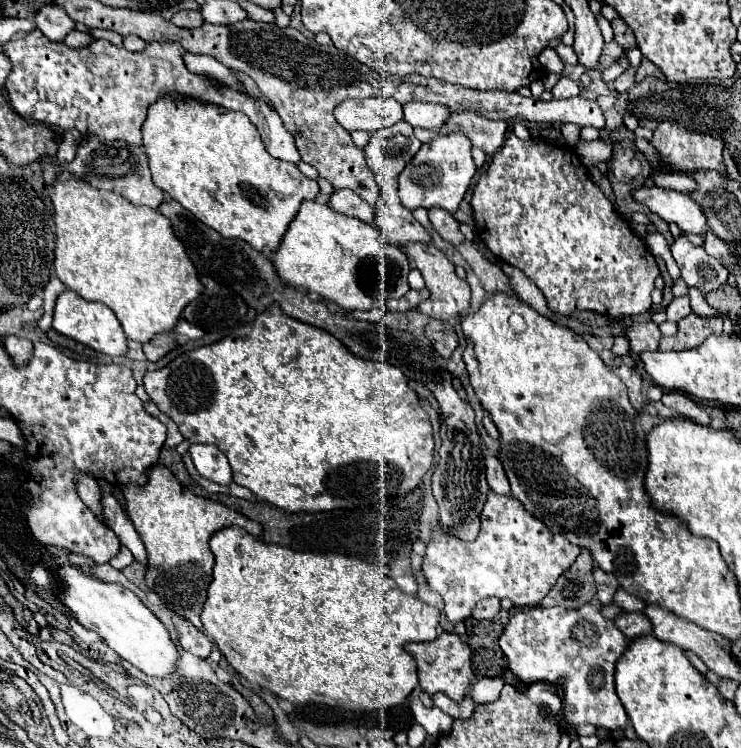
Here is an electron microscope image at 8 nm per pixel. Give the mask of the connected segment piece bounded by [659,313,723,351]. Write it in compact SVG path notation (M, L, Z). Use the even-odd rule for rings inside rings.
M691 313L677 323L677 333L673 337L661 339L659 351L699 347L709 335L721 335L721 333L723 333L723 319L719 315L699 317Z

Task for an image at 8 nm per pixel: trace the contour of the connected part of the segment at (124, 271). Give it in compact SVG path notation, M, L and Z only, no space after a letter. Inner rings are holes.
M57 173L51 201L55 207L57 227L55 273L65 287L83 299L107 305L117 315L131 341L145 343L155 335L173 333L183 317L183 309L203 293L203 285L183 243L173 235L169 219L149 207L135 207L117 193L97 191L65 173Z

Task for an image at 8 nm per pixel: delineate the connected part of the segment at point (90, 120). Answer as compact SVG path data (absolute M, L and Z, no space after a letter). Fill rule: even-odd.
M37 31L17 33L17 37L5 45L5 53L13 63L13 71L5 83L7 99L11 107L29 121L59 125L63 131L79 129L83 135L97 135L103 141L129 141L131 145L141 145L141 125L147 117L147 107L159 97L177 91L187 97L197 97L199 101L223 105L231 111L243 111L261 133L265 149L273 157L289 163L301 161L293 135L267 103L237 93L213 79L189 73L183 63L185 49L177 43L153 41L145 51L131 53L109 41L97 39L85 49L69 49L65 43L49 41Z

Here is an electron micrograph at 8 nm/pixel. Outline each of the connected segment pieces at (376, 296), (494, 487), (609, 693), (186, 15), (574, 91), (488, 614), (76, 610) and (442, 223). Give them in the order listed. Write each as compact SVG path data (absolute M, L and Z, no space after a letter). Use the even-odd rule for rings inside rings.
M317 201L301 203L299 213L289 223L287 233L283 235L279 247L275 249L273 265L283 283L293 287L305 287L307 291L313 291L323 299L337 303L345 311L381 307L387 299L399 299L409 291L407 285L409 261L401 249L391 245L389 239L375 225L367 225L359 219L341 215L333 211L331 205L321 205Z
M487 449L483 451L483 457L485 457L487 483L489 483L491 491L495 491L495 493L501 493L501 495L511 495L509 481L507 481L507 475L505 475L505 471L503 471L503 465L501 465L501 461L499 461L497 457L491 457Z
M597 599L581 605L579 609L565 607L531 607L527 611L517 611L511 615L503 635L499 637L499 645L507 655L509 669L525 683L551 683L563 687L563 721L569 727L579 727L583 723L593 723L605 729L625 729L629 719L625 707L621 705L615 691L615 665L619 657L627 651L627 637L615 627L613 619L601 615L601 603Z
M179 11L173 15L171 19L177 27L183 27L183 29L189 29L189 27L199 27L201 23L205 23L205 19L199 15L199 11Z
M561 77L557 81L557 85L551 89L553 99L569 99L569 97L577 97L579 95L579 85L569 79L569 77Z
M487 597L483 601L477 603L477 607L473 609L473 617L477 621L495 621L499 619L499 611L501 611L501 603L497 597Z
M61 567L57 571L63 581L61 601L73 611L75 619L101 635L101 639L125 661L141 669L143 673L163 679L177 673L179 651L173 643L165 625L157 619L157 615L129 589L117 583L103 583L91 575L81 573L77 567Z
M431 209L429 219L433 223L433 229L451 245L459 245L465 241L463 233L459 231L459 223L451 213L445 213L443 209Z

